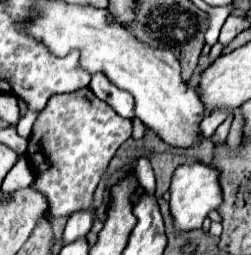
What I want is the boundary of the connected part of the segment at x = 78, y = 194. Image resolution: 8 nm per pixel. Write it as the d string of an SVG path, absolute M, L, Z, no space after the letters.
M91 89L53 95L45 111L37 115L27 147L27 159L35 171L31 187L47 199L49 213L55 219L69 217L77 211L93 211L95 221L91 231L99 233L103 223L93 205L93 193L115 151L131 137L131 119L117 115L115 109L97 99Z

